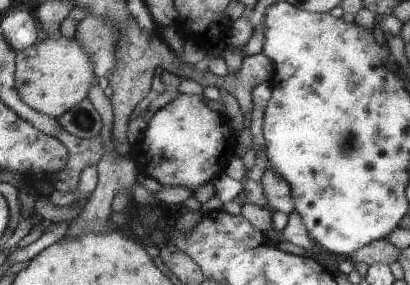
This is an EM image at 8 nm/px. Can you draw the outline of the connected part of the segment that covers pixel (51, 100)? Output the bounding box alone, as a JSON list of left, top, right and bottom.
[17,36,94,118]

